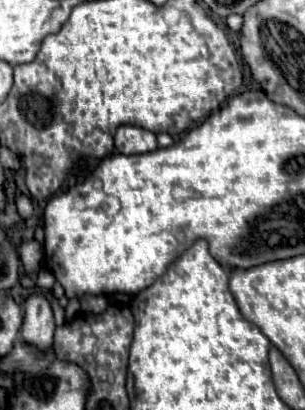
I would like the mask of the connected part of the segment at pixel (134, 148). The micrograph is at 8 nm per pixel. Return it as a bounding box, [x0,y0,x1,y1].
[115,125,157,155]

